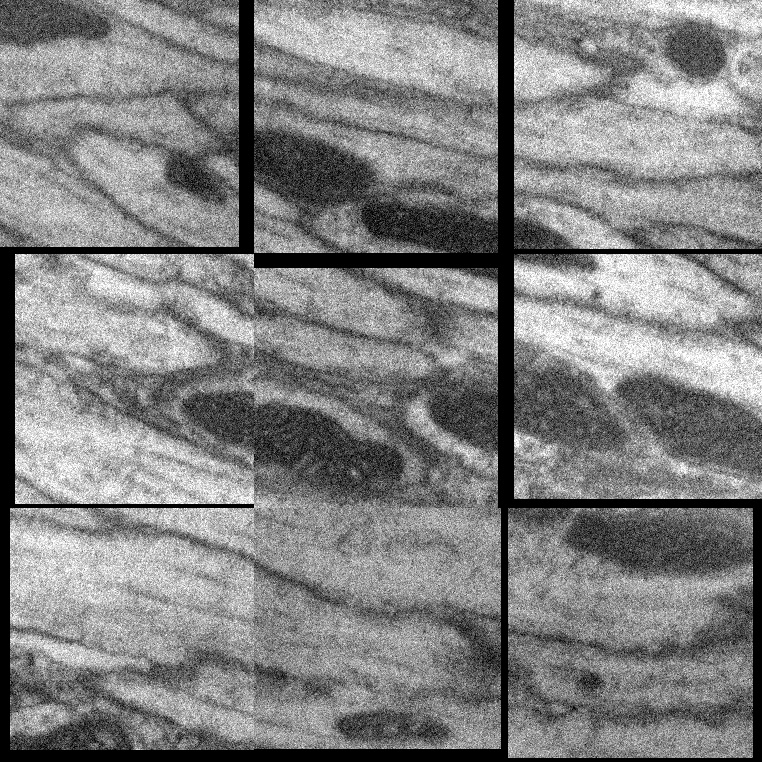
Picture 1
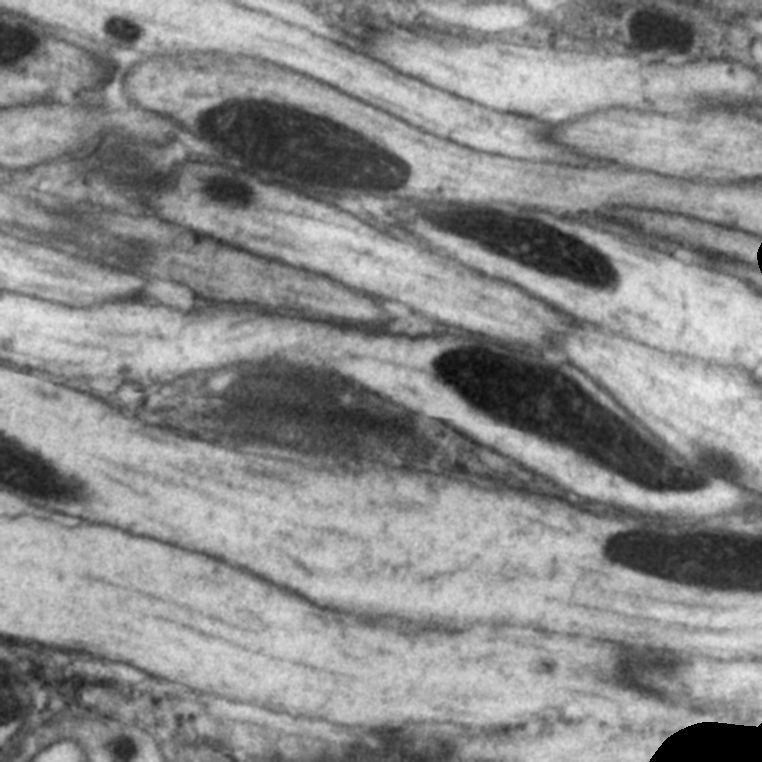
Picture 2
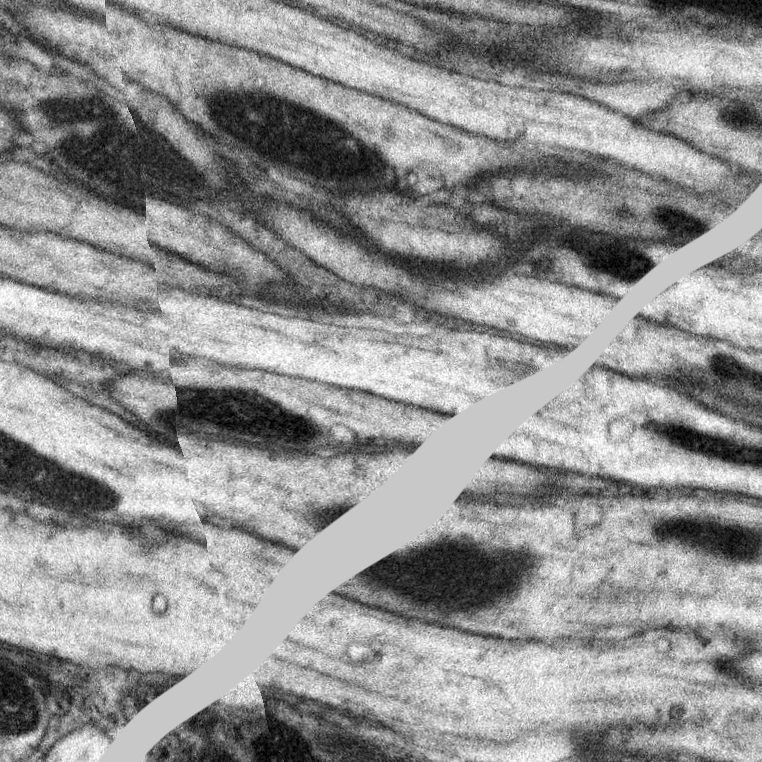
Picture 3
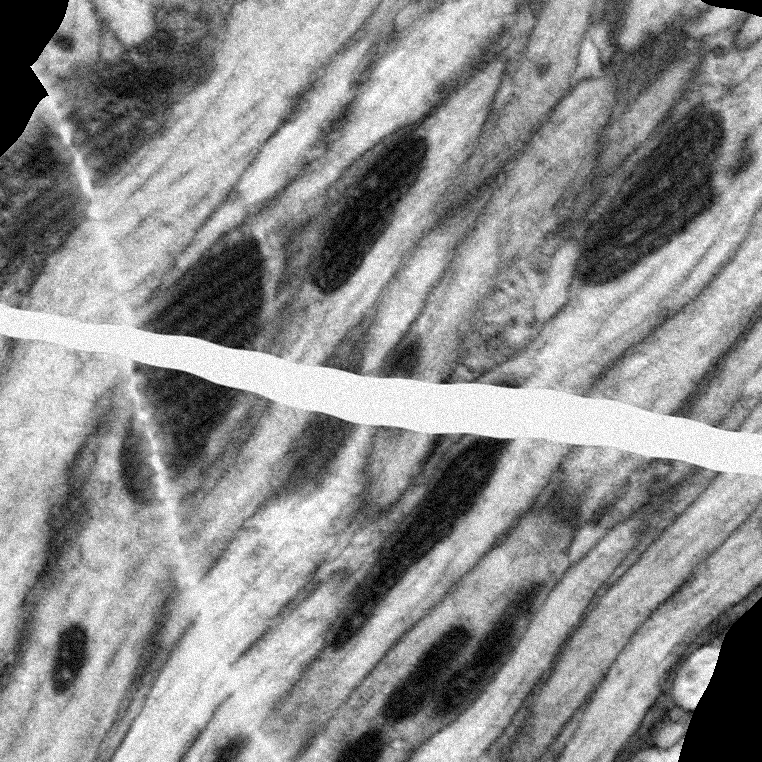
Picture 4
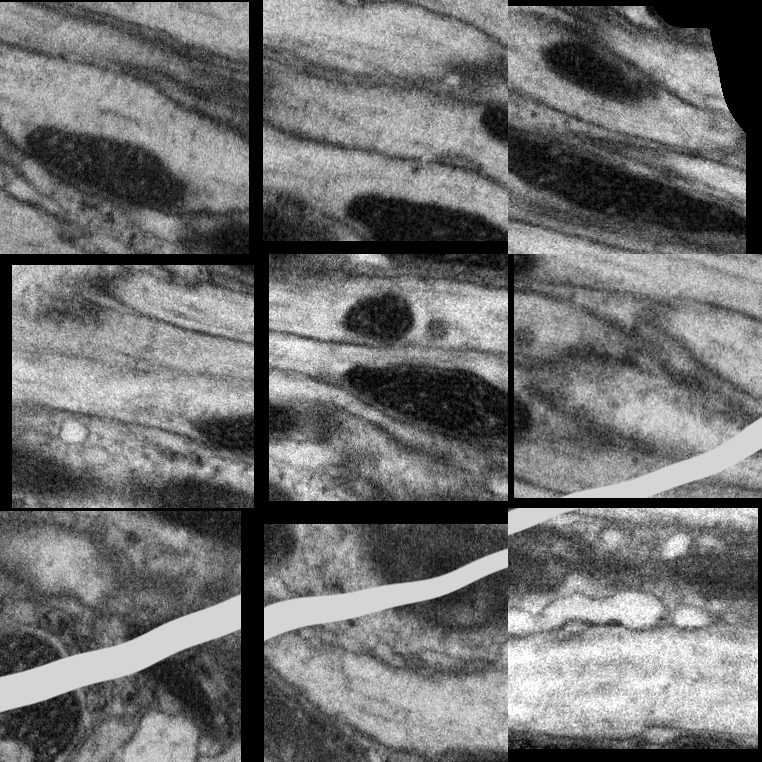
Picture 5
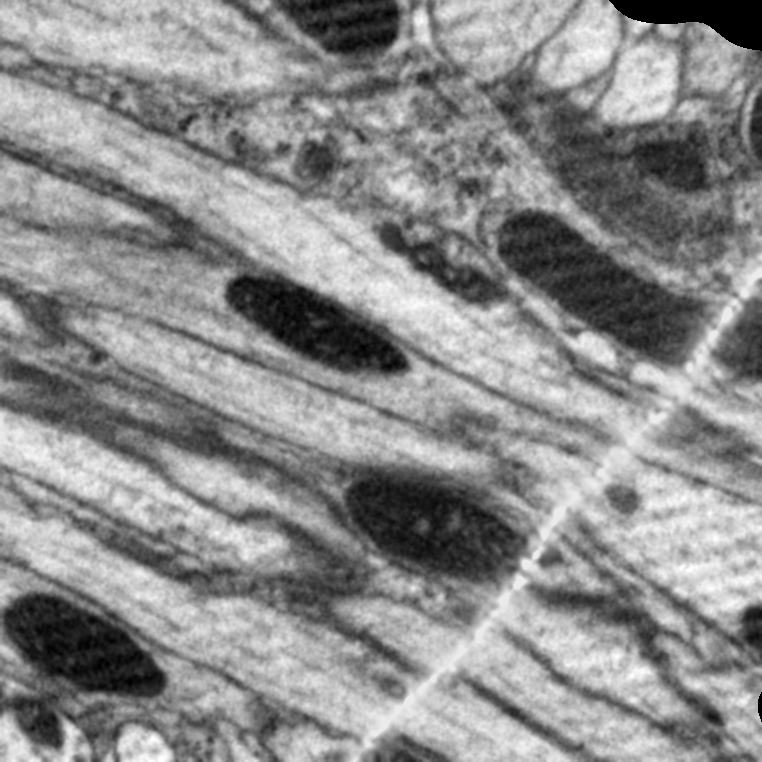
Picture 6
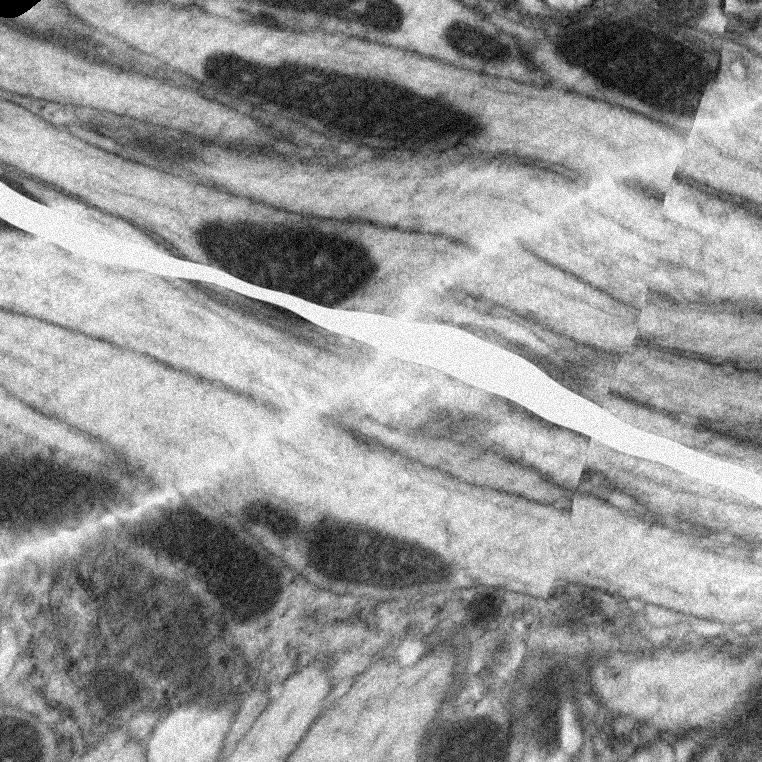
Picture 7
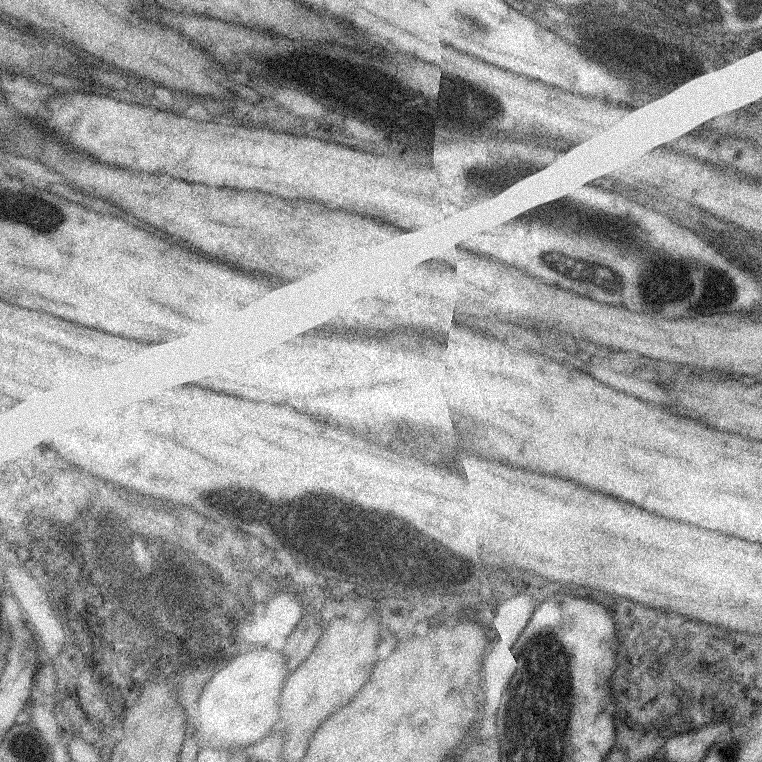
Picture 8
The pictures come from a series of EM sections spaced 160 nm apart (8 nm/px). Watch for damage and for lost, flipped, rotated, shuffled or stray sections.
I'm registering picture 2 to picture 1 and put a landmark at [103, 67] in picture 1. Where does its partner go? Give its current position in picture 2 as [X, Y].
[83, 84]

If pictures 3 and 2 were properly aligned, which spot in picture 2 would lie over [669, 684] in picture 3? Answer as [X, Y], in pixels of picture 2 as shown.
[671, 691]

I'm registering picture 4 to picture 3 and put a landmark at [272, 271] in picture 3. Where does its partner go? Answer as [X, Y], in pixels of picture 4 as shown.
[494, 286]

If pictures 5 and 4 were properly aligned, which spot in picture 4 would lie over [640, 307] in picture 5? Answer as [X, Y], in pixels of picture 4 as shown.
[305, 632]

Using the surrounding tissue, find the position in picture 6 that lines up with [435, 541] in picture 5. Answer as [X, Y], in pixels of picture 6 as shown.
[350, 231]

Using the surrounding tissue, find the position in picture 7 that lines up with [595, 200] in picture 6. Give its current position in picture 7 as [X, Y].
[190, 646]

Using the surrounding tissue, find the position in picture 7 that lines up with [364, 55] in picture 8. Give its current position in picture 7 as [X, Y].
[367, 66]

